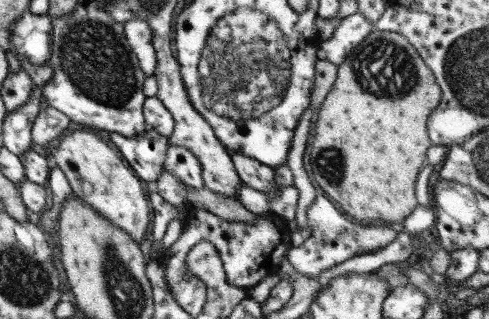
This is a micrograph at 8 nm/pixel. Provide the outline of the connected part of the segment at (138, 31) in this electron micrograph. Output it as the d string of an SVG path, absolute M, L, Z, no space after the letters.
M135 18L124 22L123 36L135 54L141 72L144 76L152 76L156 66L156 56L151 40L151 28L147 26L147 22Z

